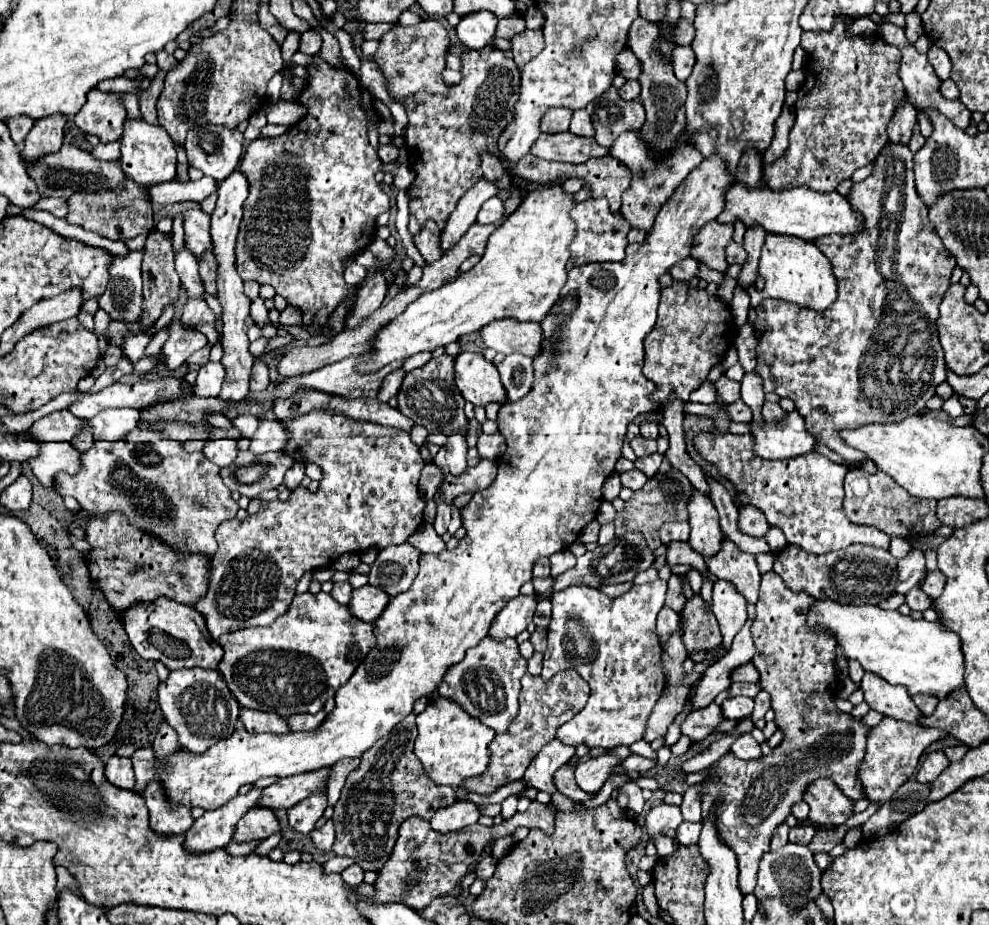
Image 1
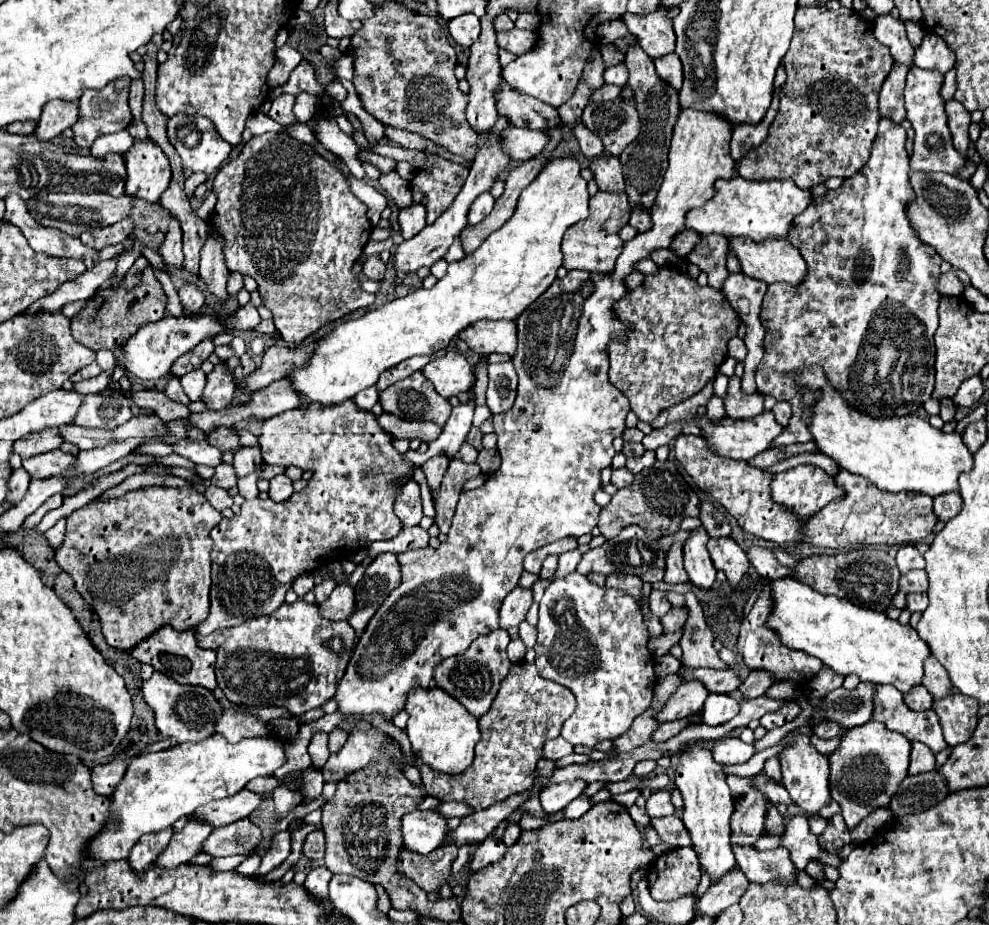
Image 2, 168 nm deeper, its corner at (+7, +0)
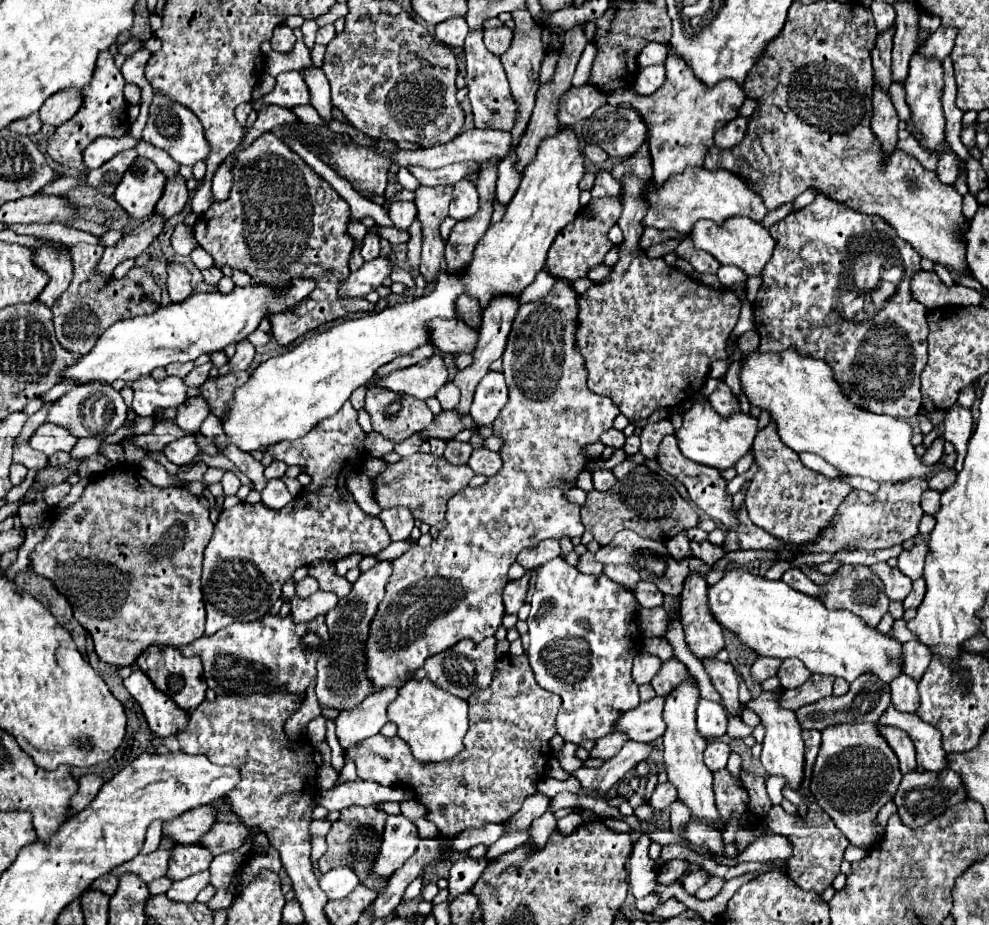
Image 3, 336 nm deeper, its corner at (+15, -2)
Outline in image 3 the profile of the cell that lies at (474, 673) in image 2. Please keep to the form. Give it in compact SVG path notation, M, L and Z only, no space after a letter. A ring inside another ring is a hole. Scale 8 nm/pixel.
M494 636L486 638L482 642L472 642L470 638L464 638L458 644L430 656L426 660L424 668L428 672L428 678L436 686L440 686L440 688L448 690L450 694L466 700L472 692L488 688L488 684L492 680L492 674L496 670L496 652L494 652L494 648L496 648L496 638Z

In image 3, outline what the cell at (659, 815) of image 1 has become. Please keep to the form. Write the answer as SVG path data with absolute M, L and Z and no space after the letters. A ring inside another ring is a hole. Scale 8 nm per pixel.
M666 782L666 784L658 784L656 786L656 790L654 790L654 794L652 794L652 798L650 798L648 804L652 808L656 808L656 810L664 810L674 800L678 800L678 792L676 792L676 788L670 782Z

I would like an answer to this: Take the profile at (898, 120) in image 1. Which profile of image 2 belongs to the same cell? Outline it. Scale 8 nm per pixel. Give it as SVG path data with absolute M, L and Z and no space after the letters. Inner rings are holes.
M892 66L892 72L888 74L882 90L880 90L880 98L878 98L878 106L880 106L880 116L888 118L896 124L902 124L902 120L906 118L906 110L904 110L904 88L906 88L906 74L910 68L906 66Z

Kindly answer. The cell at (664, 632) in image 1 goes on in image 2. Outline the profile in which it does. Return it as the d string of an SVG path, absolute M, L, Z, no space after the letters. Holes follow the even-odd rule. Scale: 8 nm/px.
M652 590L652 594L650 594L650 612L652 612L654 616L662 618L662 616L666 616L666 614L668 614L668 610L670 610L670 608L672 608L672 604L668 602L666 592Z

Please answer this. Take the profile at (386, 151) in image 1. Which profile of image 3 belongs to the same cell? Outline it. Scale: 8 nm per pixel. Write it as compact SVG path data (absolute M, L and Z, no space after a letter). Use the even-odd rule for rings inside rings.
M458 162L458 164L450 164L438 170L426 170L426 168L410 168L410 172L414 174L414 178L418 178L418 182L422 186L448 186L448 184L456 184L460 180L464 180L468 174L478 172L480 164L476 162Z

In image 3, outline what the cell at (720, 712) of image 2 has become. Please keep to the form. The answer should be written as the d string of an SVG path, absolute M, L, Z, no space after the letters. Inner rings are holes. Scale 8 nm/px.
M700 700L698 702L698 732L704 738L720 738L726 734L726 726L728 726L728 718L724 708L718 702L710 702L710 700Z

